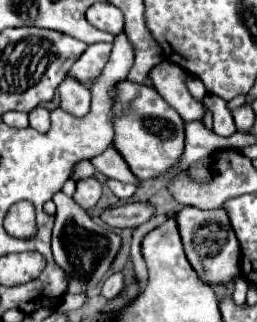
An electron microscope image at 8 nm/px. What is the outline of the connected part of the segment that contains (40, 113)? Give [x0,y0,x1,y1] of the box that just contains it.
[29,107,51,133]

